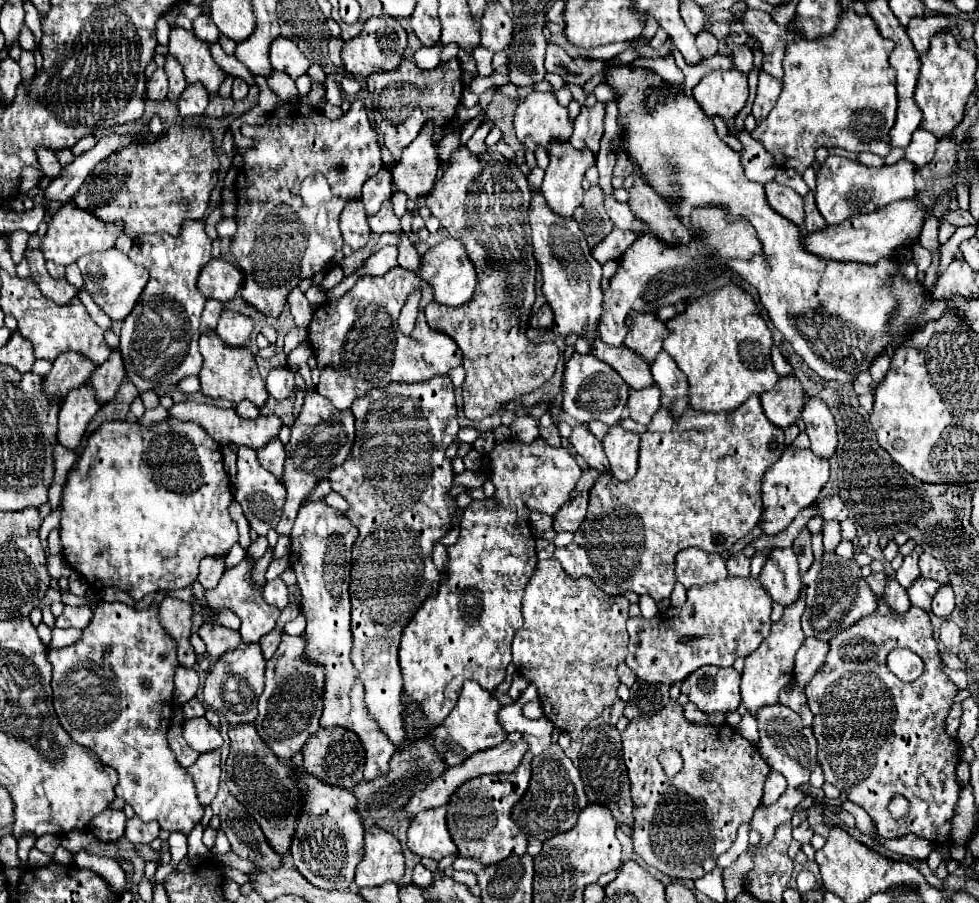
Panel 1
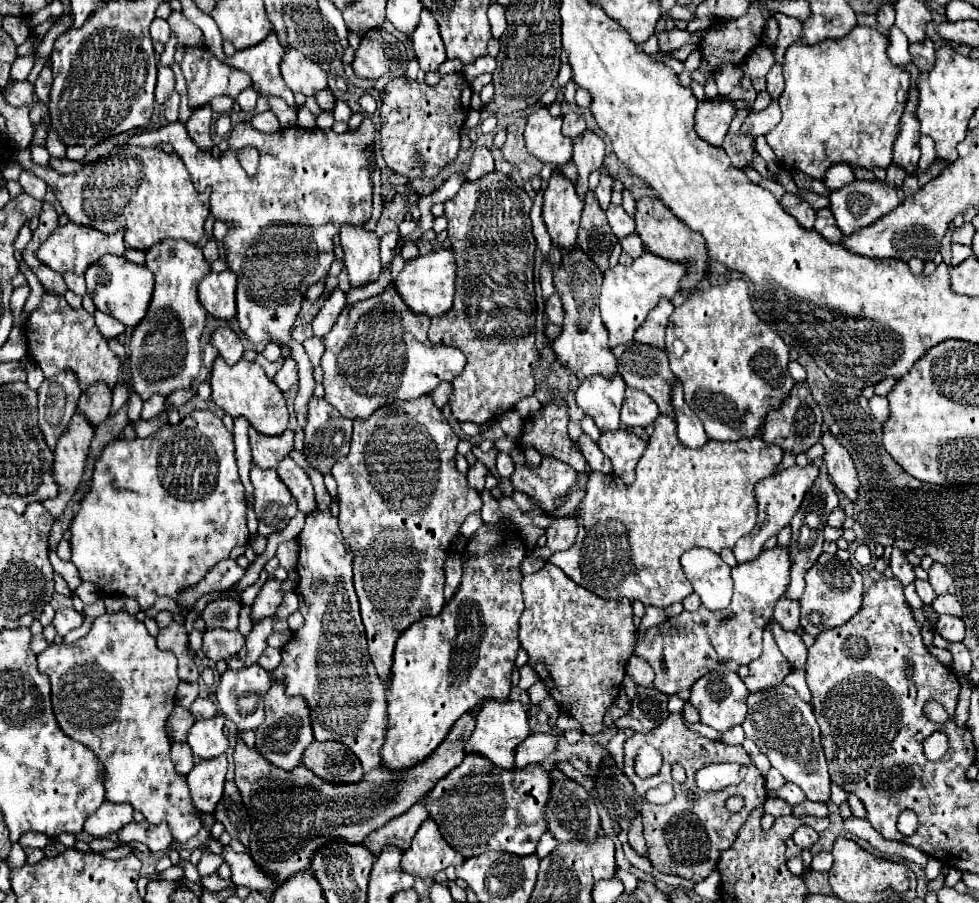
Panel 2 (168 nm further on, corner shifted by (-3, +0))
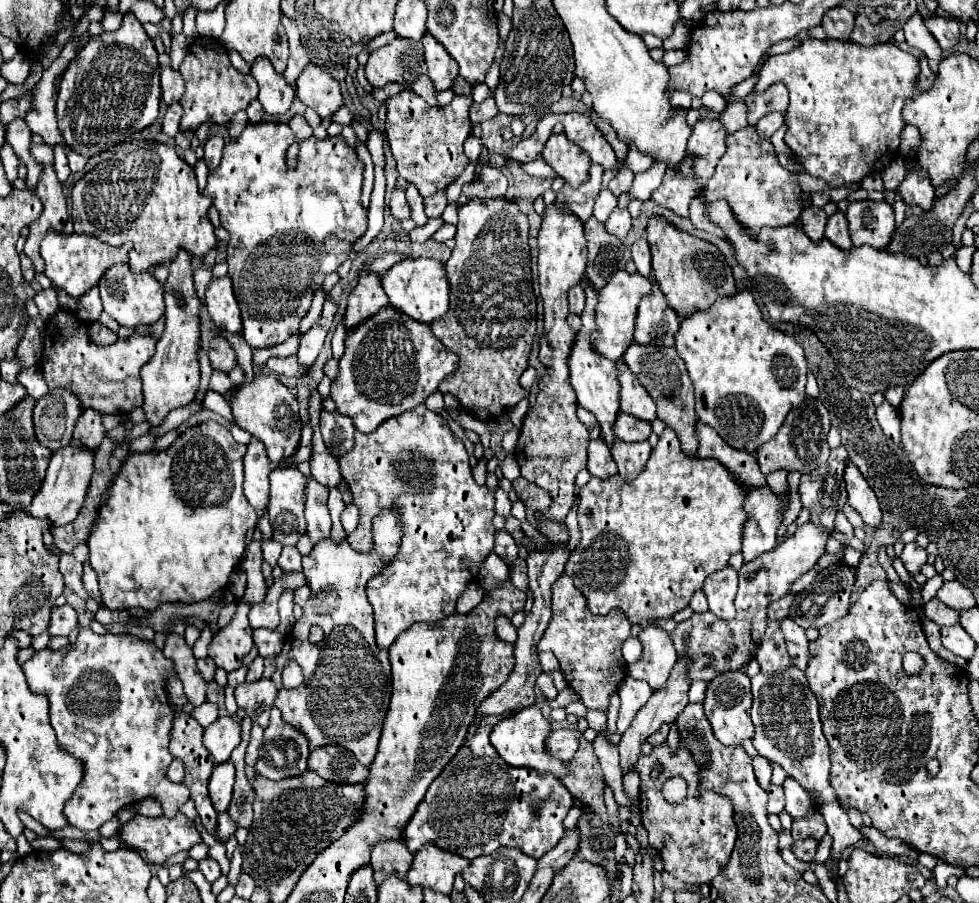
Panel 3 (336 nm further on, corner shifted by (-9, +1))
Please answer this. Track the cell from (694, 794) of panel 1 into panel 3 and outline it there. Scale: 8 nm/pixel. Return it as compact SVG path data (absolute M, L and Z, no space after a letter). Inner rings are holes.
M666 741L652 747L650 755L640 755L640 763L636 763L636 771L640 775L642 825L646 827L648 841L658 851L664 869L688 885L710 883L714 875L718 875L720 869L726 865L726 861L730 859L730 853L736 843L738 833L732 815L732 799L724 799L724 795L714 795L714 791L706 791L704 801L696 801L700 771L692 755L688 755L688 747L684 747L684 743L678 743L676 753L670 751ZM654 763L660 763L664 767L664 773L658 779L650 779L650 769L654 767ZM676 775L684 777L688 783L688 793L682 803L666 801L660 791L662 783Z

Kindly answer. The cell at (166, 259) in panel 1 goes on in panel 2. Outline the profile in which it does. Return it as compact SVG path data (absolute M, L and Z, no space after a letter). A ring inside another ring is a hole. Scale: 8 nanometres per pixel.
M164 240L146 252L146 266L156 278L154 296L146 320L138 324L130 340L132 386L144 402L152 394L168 396L174 390L192 388L202 366L200 336L206 324L206 310L202 308L196 290L200 280L210 272L198 246L170 240Z

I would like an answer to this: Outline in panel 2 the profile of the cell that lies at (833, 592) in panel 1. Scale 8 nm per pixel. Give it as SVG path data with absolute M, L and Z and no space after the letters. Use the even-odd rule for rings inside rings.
M822 554L816 564L806 572L806 590L800 598L800 626L804 632L816 636L826 628L842 626L848 622L862 604L862 576L850 564L842 562L836 554Z

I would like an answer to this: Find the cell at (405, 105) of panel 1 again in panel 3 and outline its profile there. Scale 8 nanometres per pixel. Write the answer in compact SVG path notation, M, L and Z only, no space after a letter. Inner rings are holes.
M400 91L388 99L388 117L386 117L386 137L390 151L398 163L398 173L412 185L418 187L422 197L430 197L442 191L452 183L468 165L464 155L464 141L470 135L472 123L468 109L474 103L472 95L454 95L452 103L444 107L430 107L414 91Z

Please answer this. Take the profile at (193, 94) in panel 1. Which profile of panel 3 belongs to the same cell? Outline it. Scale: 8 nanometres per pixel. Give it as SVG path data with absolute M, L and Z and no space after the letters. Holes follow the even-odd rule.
M210 135L206 145L204 145L204 161L208 165L210 171L214 171L220 163L220 157L222 157L222 147L224 147L224 141L220 135Z

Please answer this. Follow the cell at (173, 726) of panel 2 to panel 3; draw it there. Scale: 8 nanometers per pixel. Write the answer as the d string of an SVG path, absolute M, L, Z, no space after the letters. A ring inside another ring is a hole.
M176 713L174 717L174 725L172 725L172 731L170 731L170 753L178 759L184 761L186 765L186 777L184 777L184 783L188 785L190 789L190 797L192 801L196 803L196 811L202 819L202 825L208 833L212 833L212 837L218 841L216 837L216 827L218 827L218 813L216 809L212 807L212 801L208 797L208 777L212 773L212 767L214 767L214 761L212 761L212 755L208 755L206 747L202 745L202 725L190 715L190 713Z

